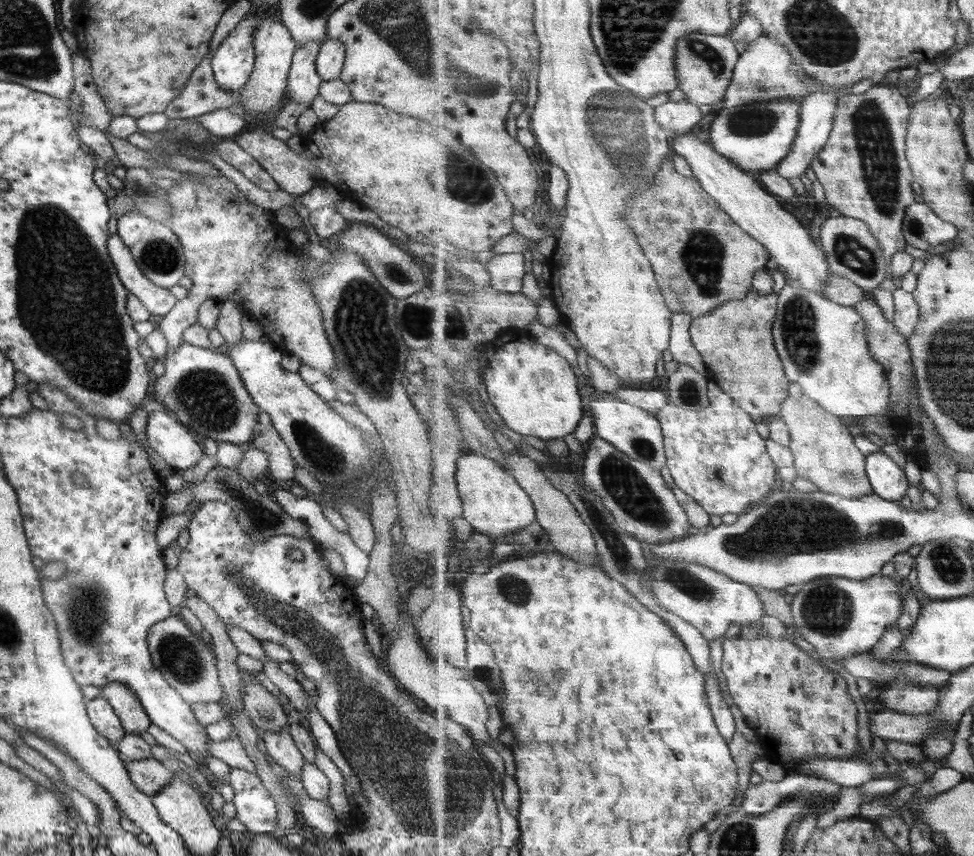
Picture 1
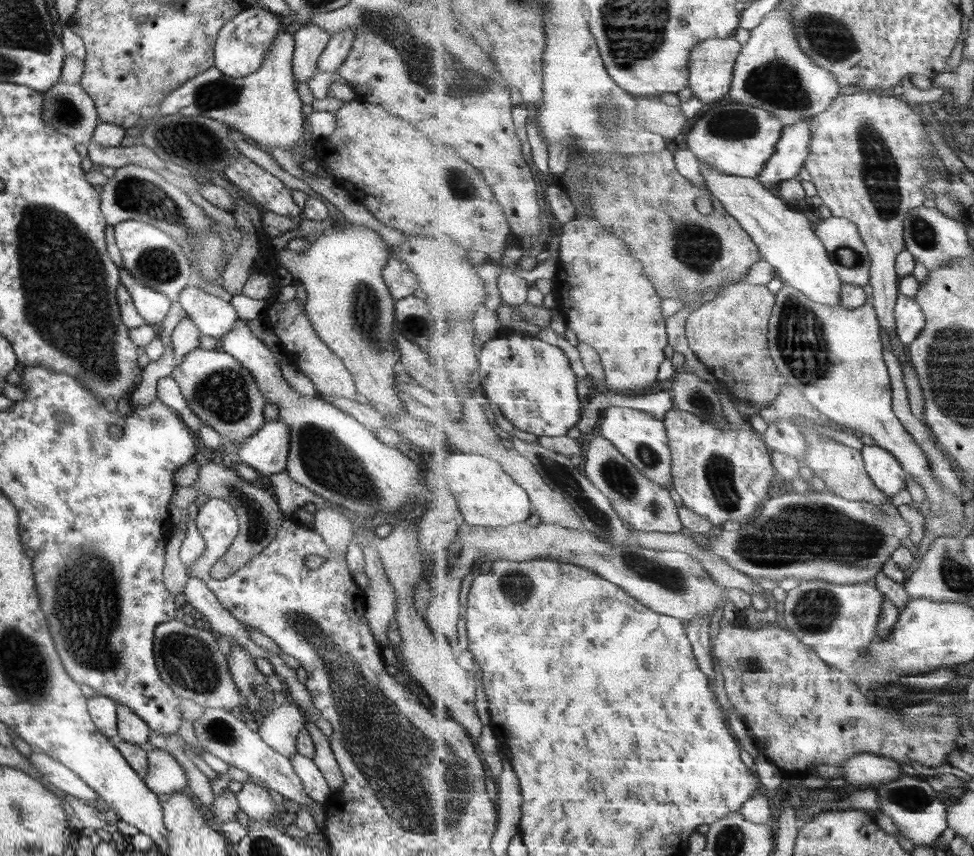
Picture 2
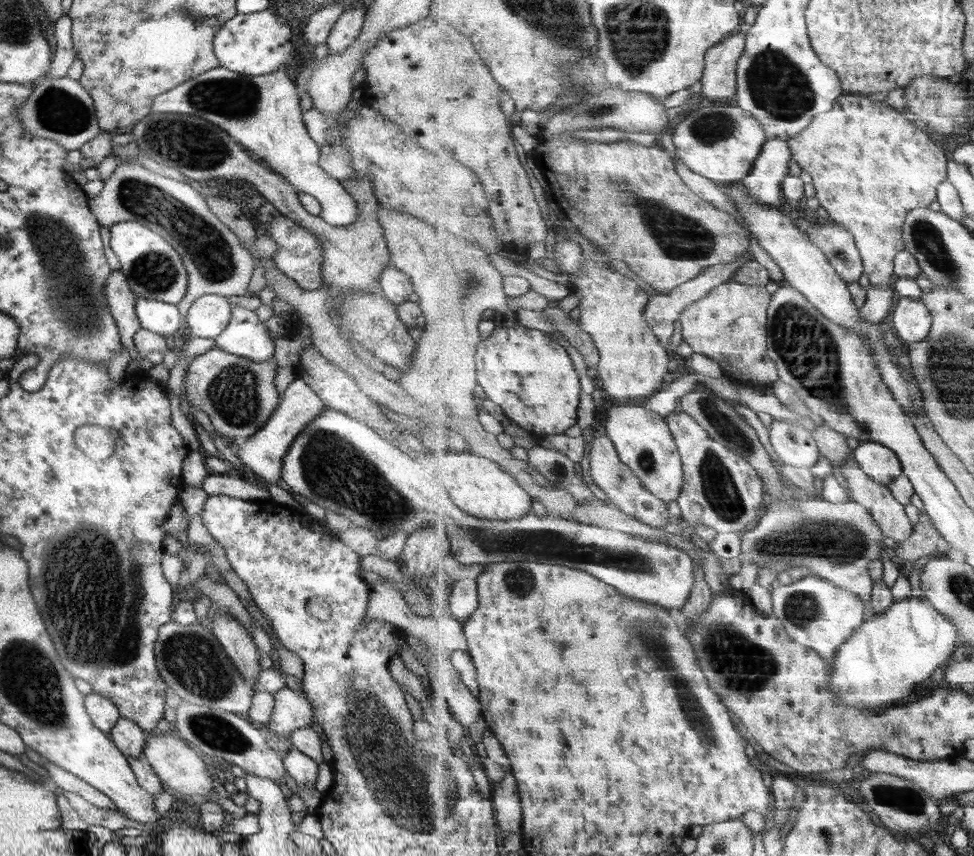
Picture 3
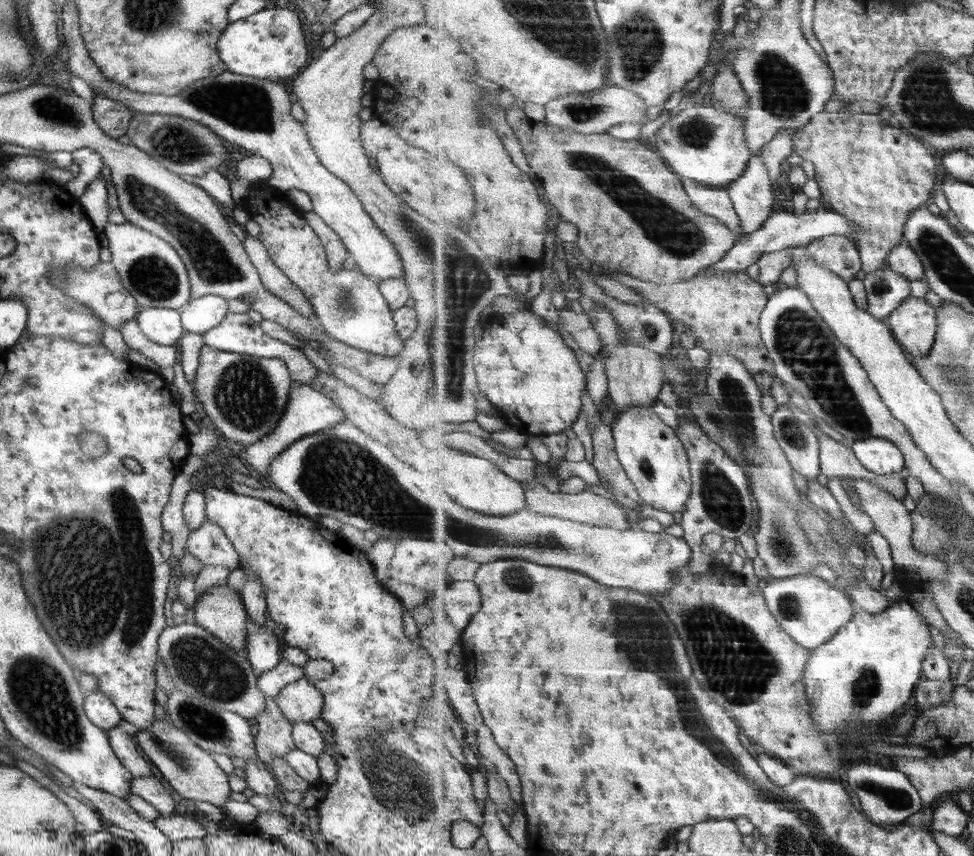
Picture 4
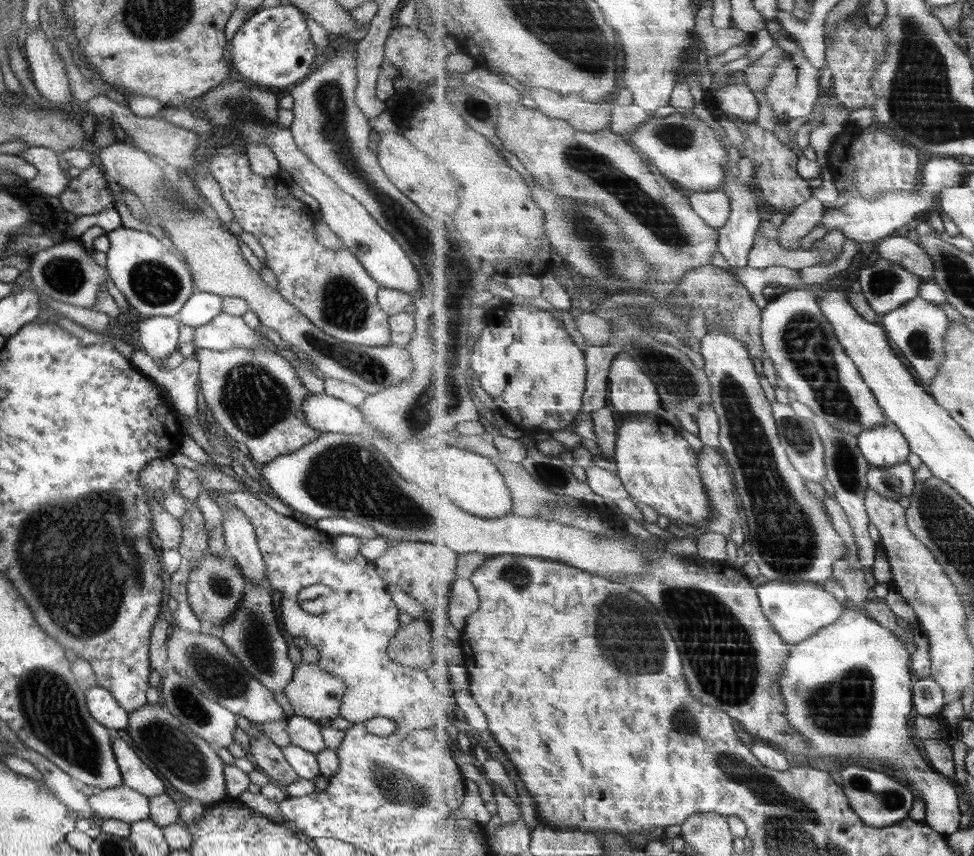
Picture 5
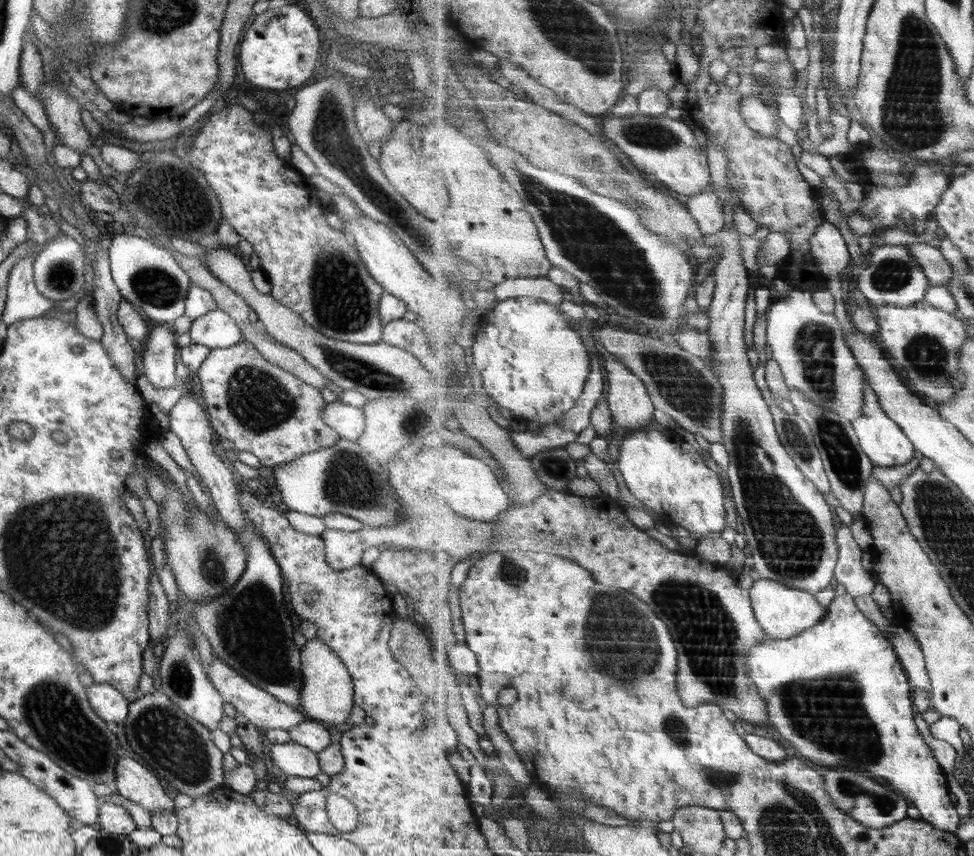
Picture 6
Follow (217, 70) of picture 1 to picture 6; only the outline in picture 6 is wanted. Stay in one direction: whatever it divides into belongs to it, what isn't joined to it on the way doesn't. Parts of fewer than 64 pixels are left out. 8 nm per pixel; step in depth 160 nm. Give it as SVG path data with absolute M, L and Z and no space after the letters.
M278 2L252 16L235 55L245 80L267 90L287 90L303 84L313 74L315 62L322 59L323 50L321 34L313 20L297 5Z

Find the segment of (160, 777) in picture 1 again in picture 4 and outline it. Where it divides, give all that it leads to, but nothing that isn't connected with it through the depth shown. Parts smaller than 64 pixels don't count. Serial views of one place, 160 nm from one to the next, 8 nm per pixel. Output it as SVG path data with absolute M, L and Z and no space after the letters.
M166 718L154 719L147 729L138 731L133 737L138 748L141 748L141 752L149 758L149 762L163 776L163 780L183 800L208 802L219 808L222 818L217 824L220 826L227 827L235 823L223 807L225 800L230 795L228 776L217 767L213 759L209 757L208 752L193 744L181 730L173 727Z

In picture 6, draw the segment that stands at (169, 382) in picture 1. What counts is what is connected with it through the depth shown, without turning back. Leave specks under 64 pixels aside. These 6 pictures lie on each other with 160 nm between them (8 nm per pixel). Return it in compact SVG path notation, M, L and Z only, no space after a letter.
M240 340L229 348L210 350L196 376L213 432L219 439L233 442L232 449L235 452L251 452L259 459L263 468L289 464L306 452L330 447L338 439L338 434L321 420L320 412L326 402L321 398L320 392L294 374L265 360L257 349L245 340Z

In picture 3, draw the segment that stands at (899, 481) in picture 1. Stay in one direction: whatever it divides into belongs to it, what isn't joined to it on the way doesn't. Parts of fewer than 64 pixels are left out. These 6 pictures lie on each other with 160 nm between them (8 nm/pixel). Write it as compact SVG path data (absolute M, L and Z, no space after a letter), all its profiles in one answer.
M860 442L853 452L860 467L881 484L891 484L898 476L904 474L900 458L892 448L887 448L884 444Z

